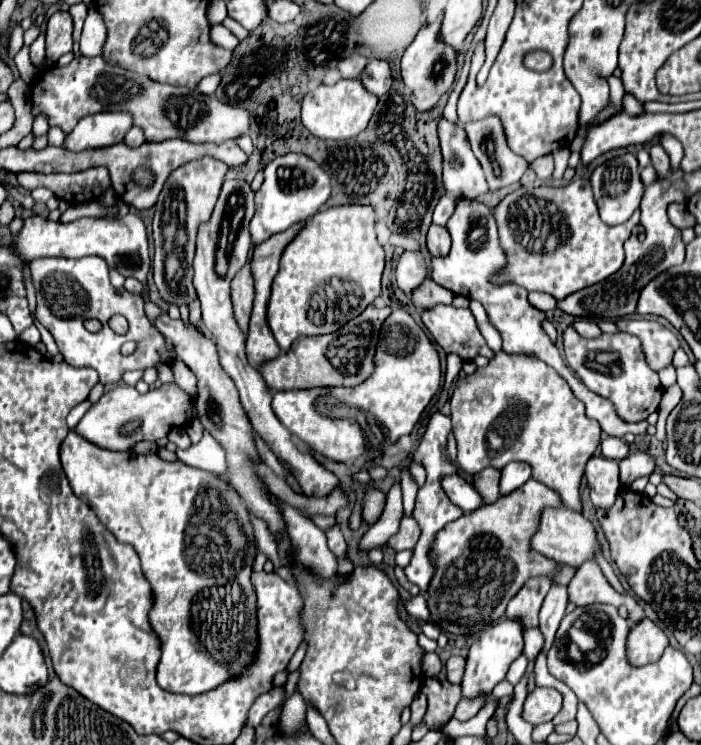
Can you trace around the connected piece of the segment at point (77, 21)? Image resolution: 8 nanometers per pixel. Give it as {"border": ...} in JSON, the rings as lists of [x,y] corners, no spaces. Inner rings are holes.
{"border":[[[75,4],[69,8],[69,14],[73,18],[73,40],[75,40],[75,50],[77,50],[77,44],[79,44],[79,36],[81,36],[81,28],[83,28],[83,22],[85,22],[85,16],[87,16],[87,6],[85,4]]]}

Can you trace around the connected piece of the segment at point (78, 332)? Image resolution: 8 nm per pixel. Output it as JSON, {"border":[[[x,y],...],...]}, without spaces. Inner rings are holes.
{"border":[[[85,256],[79,260],[69,258],[43,258],[31,262],[31,276],[37,290],[37,310],[39,322],[53,334],[65,362],[71,366],[89,366],[99,372],[101,384],[115,384],[129,370],[147,370],[161,364],[171,364],[175,360],[175,348],[163,340],[163,334],[151,326],[143,310],[143,298],[129,294],[125,288],[113,288],[109,282],[109,268],[103,258]],[[123,314],[129,320],[129,332],[119,336],[109,328],[109,318]],[[83,318],[101,320],[103,328],[93,334],[85,330]],[[125,342],[137,342],[139,354],[123,356],[121,346]]]}

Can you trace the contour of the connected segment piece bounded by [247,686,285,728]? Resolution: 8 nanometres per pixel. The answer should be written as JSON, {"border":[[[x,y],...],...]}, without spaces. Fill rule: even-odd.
{"border":[[[273,686],[269,692],[261,694],[261,696],[253,702],[253,706],[251,706],[251,710],[249,710],[247,724],[255,728],[255,726],[259,724],[259,720],[263,720],[263,716],[265,716],[269,710],[281,706],[283,698],[285,698],[285,686]]]}

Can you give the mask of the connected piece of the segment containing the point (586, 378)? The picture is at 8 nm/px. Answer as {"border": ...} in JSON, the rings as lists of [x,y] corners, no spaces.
{"border":[[[567,326],[563,332],[563,346],[567,364],[575,370],[581,382],[589,390],[607,398],[615,406],[619,418],[627,422],[641,422],[647,420],[647,416],[657,410],[663,386],[659,382],[657,372],[653,372],[647,366],[641,342],[635,336],[619,332],[619,334],[603,334],[599,338],[585,338],[579,336],[579,332],[575,332],[573,326]]]}

